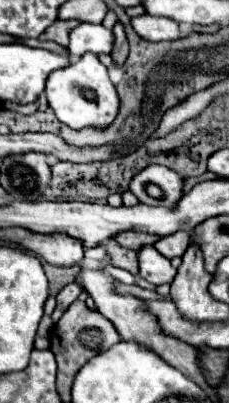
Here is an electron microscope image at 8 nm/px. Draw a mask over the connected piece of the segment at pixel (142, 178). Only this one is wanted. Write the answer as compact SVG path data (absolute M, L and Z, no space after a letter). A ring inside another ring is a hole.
M151 164L143 168L129 182L129 190L139 198L139 202L149 206L167 206L167 208L175 206L177 200L181 198L181 186L183 186L183 178L179 178L179 174L175 174L167 166L159 166L159 164ZM147 184L157 184L163 190L163 198L151 198L145 192Z

